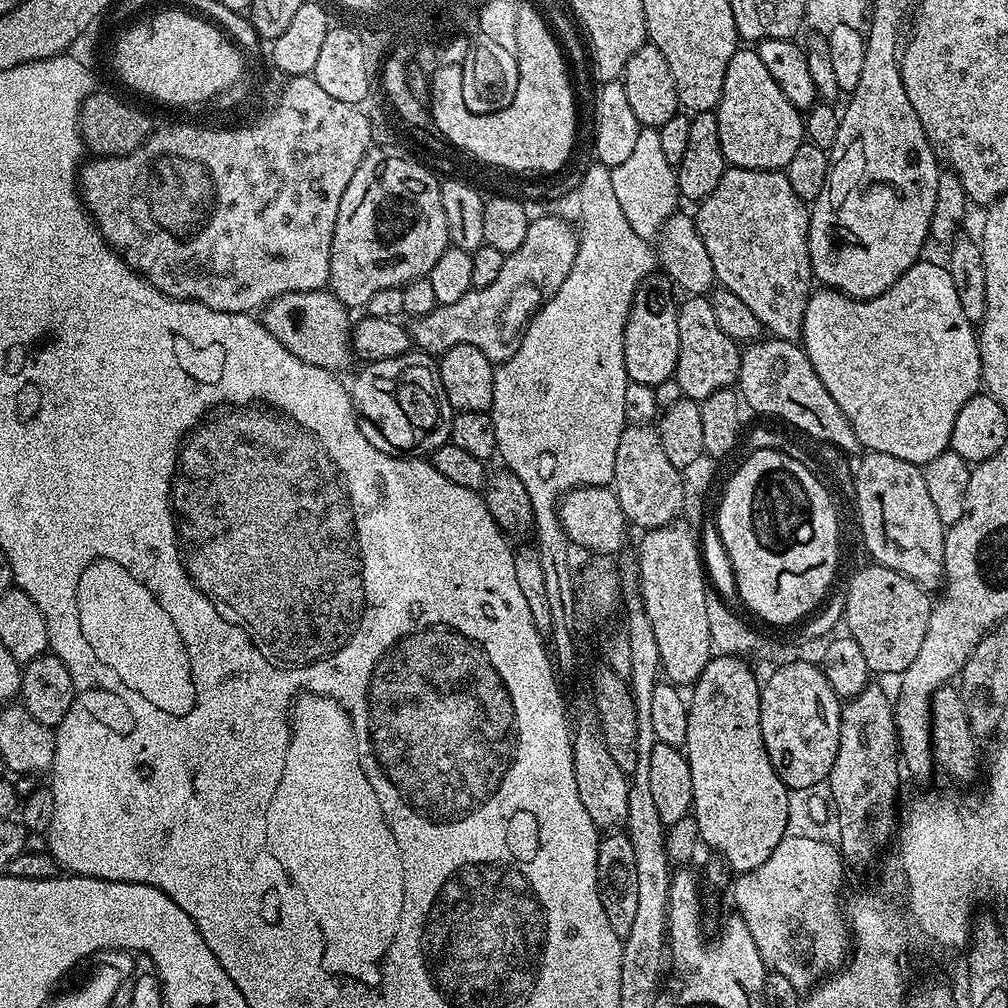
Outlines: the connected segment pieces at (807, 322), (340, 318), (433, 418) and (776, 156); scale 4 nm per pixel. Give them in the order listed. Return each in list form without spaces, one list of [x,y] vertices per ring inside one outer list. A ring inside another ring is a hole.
[[[921,258],[917,260],[890,290],[878,294],[869,300],[856,300],[852,296],[843,296],[840,292],[831,290],[816,290],[809,296],[806,302],[806,314],[802,322],[802,347],[804,353],[810,358],[810,366],[814,366],[814,374],[822,378],[822,386],[830,390],[830,398],[838,402],[838,410],[846,414],[850,426],[854,426],[854,434],[858,438],[861,449],[869,452],[881,452],[882,454],[894,454],[894,458],[902,458],[902,462],[926,465],[938,454],[949,451],[952,443],[952,431],[954,430],[954,418],[958,418],[958,410],[970,402],[970,398],[977,395],[982,388],[980,374],[980,341],[977,329],[966,318],[966,310],[962,310],[958,303],[958,294],[954,291],[954,282],[950,279],[947,267],[943,263],[935,264],[932,260]]]
[[[298,290],[290,294],[278,294],[268,301],[259,313],[258,319],[264,329],[294,358],[302,358],[310,366],[325,368],[333,374],[343,373],[343,368],[354,360],[350,333],[353,321],[348,320],[350,309],[330,290]]]
[[[409,350],[401,356],[373,360],[363,367],[350,383],[350,395],[358,426],[374,450],[391,456],[428,458],[438,446],[449,443],[452,425],[440,424],[446,413],[440,369],[429,353]]]
[[[737,47],[730,66],[726,66],[726,78],[722,82],[722,98],[714,109],[718,118],[718,142],[722,142],[722,154],[733,168],[750,170],[787,169],[790,158],[800,144],[805,143],[805,117],[782,94],[778,82],[774,82],[770,70],[758,58],[755,47]]]

